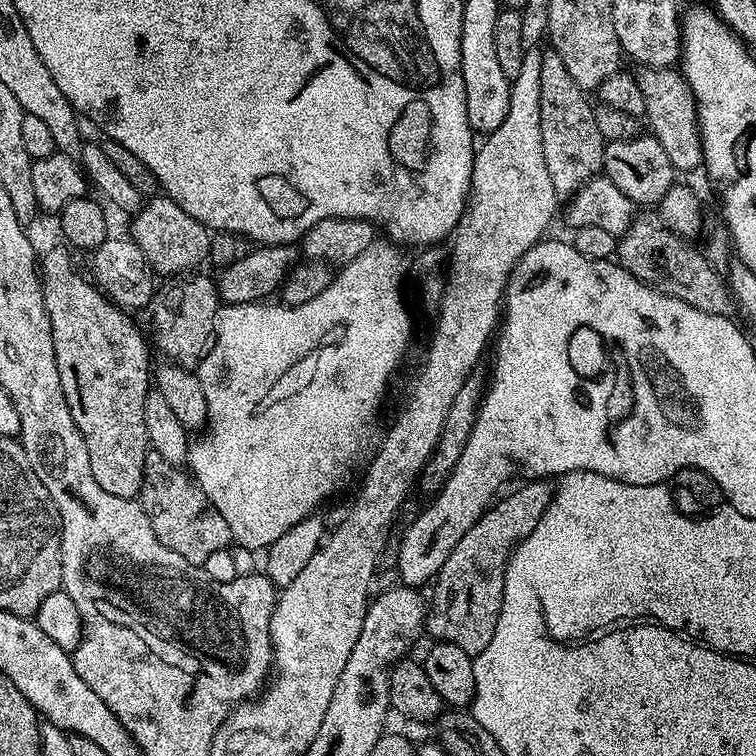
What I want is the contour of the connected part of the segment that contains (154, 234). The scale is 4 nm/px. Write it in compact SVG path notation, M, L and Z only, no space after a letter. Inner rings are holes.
M157 194L147 197L131 220L130 239L136 243L138 250L142 250L146 262L157 277L179 278L199 269L196 267L208 260L212 241L209 229L202 222L190 218L190 214L186 214L186 210L182 210L182 206L178 206L178 202L168 196Z

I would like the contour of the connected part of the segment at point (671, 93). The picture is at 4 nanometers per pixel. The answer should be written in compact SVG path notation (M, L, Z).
M641 67L635 73L638 86L642 86L642 94L646 94L646 124L650 127L651 135L656 137L658 142L662 142L662 150L666 150L666 158L670 158L673 168L677 173L692 172L699 169L704 163L704 151L700 141L700 119L696 116L696 96L690 90L687 80L676 70L661 70L658 68Z

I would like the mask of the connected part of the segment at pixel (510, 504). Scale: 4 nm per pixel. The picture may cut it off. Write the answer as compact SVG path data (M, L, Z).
M547 479L529 480L519 486L521 488L514 489L509 496L501 495L483 516L476 519L474 526L462 534L462 542L454 546L450 558L446 558L442 570L434 577L426 617L426 632L433 636L433 641L452 643L471 654L486 652L493 647L492 639L500 624L504 602L508 557L514 545L526 539L530 530L538 526L542 514L550 506L554 491Z

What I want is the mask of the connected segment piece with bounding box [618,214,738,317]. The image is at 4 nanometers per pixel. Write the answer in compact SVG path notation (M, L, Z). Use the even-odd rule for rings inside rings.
M637 215L628 231L618 240L618 262L651 288L658 288L666 296L673 296L706 314L731 317L738 303L732 295L727 279L718 273L717 265L703 251L691 248L689 241L664 226L659 215Z

